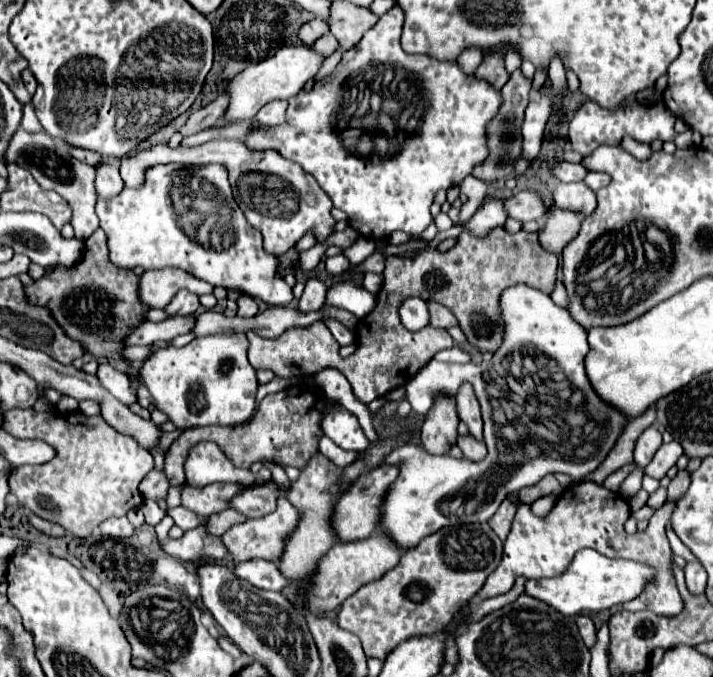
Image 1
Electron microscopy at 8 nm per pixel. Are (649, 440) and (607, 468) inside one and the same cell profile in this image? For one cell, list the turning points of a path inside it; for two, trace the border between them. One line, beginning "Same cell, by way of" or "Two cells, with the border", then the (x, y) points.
Two cells, with the border (633, 462), (633, 452), (635, 449), (635, 444), (639, 439), (639, 436), (642, 435), (642, 433), (648, 427), (656, 425)

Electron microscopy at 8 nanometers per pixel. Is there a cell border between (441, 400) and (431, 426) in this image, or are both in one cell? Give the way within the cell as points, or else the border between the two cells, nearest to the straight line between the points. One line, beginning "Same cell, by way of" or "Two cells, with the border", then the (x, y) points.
Same cell, by way of (439, 414)

